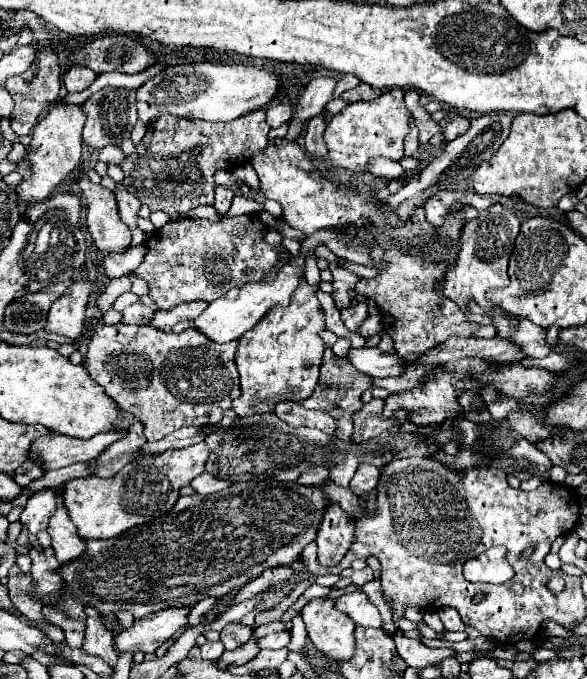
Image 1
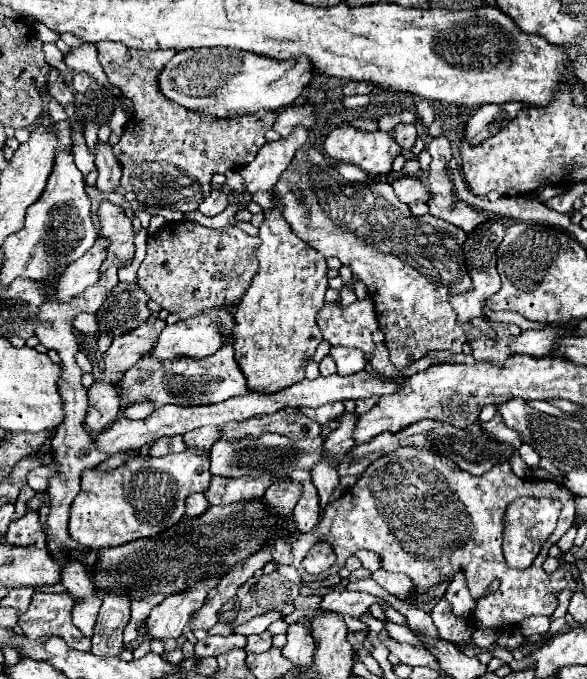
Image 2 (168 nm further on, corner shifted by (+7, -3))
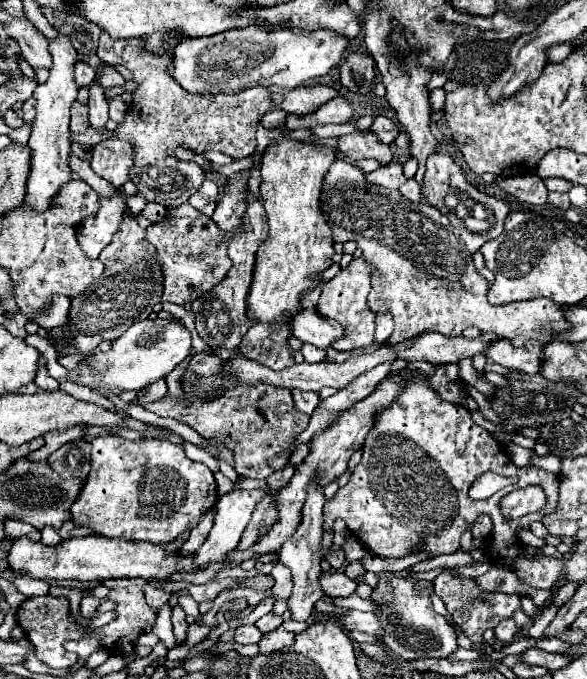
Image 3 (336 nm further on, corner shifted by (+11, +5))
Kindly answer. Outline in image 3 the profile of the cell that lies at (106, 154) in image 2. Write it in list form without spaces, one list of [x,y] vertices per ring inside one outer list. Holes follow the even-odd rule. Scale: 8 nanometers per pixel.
[[[98,78],[92,82],[92,88],[90,88],[90,98],[88,98],[88,120],[90,120],[90,126],[94,130],[102,130],[108,122],[108,102],[104,98],[104,90],[100,88],[98,84]]]

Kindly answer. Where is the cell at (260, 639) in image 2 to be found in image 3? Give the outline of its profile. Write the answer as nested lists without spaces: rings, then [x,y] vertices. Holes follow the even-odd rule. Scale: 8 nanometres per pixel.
[[[270,612],[270,614],[262,616],[262,618],[256,622],[256,628],[258,628],[262,634],[268,634],[268,632],[276,630],[280,624],[282,624],[282,616],[276,616],[276,614]]]

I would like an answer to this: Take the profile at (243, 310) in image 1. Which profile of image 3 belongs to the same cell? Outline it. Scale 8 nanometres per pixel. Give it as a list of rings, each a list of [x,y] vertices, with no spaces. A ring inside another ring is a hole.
[[[148,318],[134,322],[120,338],[112,342],[112,348],[108,352],[102,352],[80,364],[80,368],[70,370],[68,378],[76,384],[84,384],[94,390],[102,388],[112,394],[118,394],[122,390],[140,390],[150,382],[170,374],[188,356],[190,346],[192,336],[182,322],[174,318]]]

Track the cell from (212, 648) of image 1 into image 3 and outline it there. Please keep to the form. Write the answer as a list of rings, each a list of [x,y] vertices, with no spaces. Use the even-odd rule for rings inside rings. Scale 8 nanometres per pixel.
[[[238,626],[234,630],[234,644],[256,644],[260,636],[262,634],[256,626]]]

